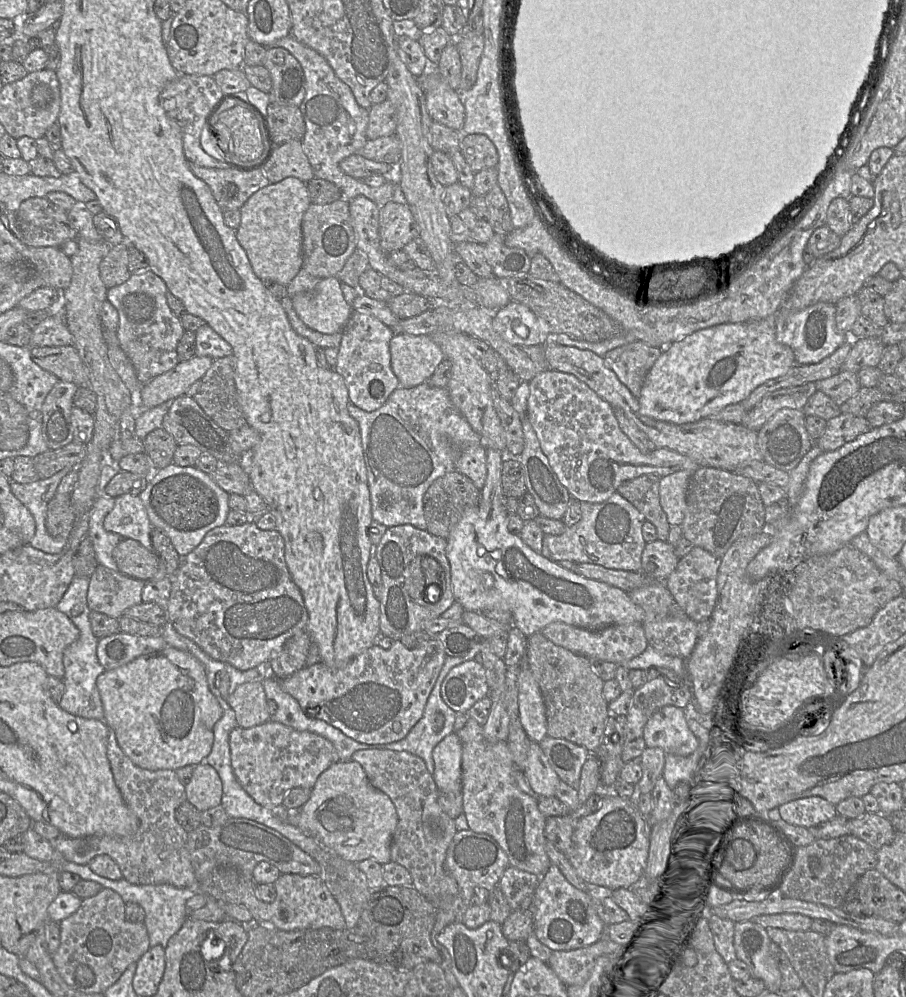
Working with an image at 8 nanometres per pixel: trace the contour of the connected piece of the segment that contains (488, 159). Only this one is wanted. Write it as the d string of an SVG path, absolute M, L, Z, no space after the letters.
M480 134L462 135L460 151L474 174L496 168L498 153L489 138Z

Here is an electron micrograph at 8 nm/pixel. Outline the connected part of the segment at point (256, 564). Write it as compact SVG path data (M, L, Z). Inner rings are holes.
M250 520L242 525L229 526L224 524L208 531L200 544L185 557L180 557L180 565L176 572L170 576L171 591L166 606L168 621L181 635L192 640L212 659L228 663L238 670L245 671L258 666L264 666L275 654L279 653L285 643L299 632L306 631L308 624L308 611L303 595L295 584L286 560L285 543L278 530L261 530L255 522Z

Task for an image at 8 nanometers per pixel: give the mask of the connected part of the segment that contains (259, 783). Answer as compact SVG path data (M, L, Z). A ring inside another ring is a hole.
M268 720L251 728L235 727L229 735L231 766L242 788L261 806L277 809L293 788L312 789L319 775L339 761L333 744L326 738L308 731L298 731L282 723Z

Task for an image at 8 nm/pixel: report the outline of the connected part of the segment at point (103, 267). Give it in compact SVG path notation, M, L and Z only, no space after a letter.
M114 245L100 263L100 277L106 288L112 288L126 282L130 275L128 269L128 245Z

